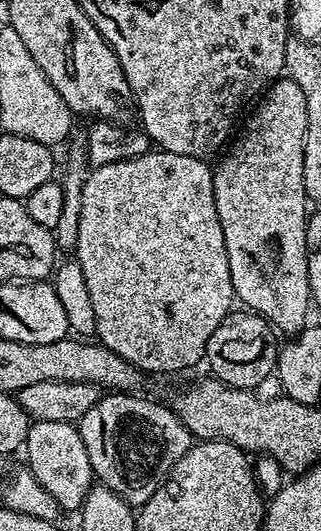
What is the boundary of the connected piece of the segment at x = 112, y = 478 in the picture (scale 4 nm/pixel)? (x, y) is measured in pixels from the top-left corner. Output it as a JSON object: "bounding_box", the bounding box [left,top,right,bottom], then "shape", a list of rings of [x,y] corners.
{"bounding_box":[76,393,192,509],"shape":[[[106,393],[84,413],[84,417],[78,420],[76,426],[80,437],[84,441],[84,449],[88,449],[88,461],[92,461],[94,478],[99,484],[112,493],[116,493],[125,503],[138,509],[142,504],[156,493],[156,489],[170,471],[188,453],[192,445],[192,436],[189,429],[178,420],[169,406],[162,403],[153,403],[150,399],[141,399],[135,393]]]}

